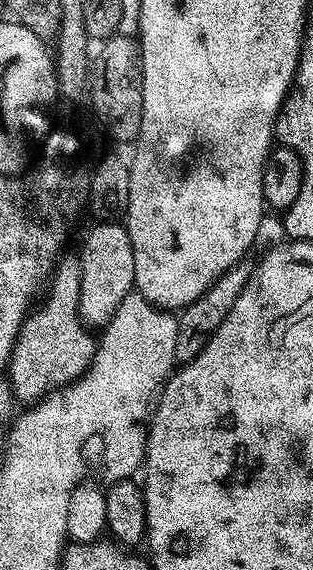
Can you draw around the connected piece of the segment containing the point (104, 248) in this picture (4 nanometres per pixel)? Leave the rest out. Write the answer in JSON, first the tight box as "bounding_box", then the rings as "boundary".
{"bounding_box":[79,221,135,328],"boundary":[[[120,221],[97,222],[89,230],[79,253],[81,283],[79,302],[81,316],[93,328],[104,327],[111,321],[115,308],[135,287],[135,248],[131,248],[131,236]]]}

